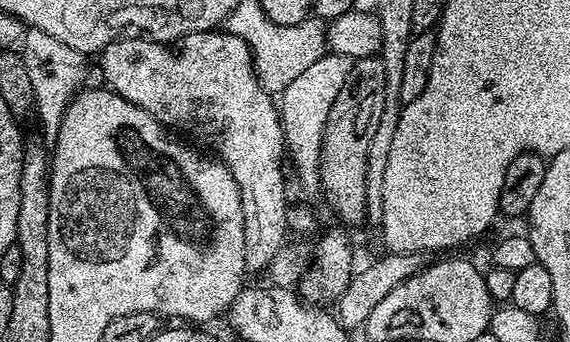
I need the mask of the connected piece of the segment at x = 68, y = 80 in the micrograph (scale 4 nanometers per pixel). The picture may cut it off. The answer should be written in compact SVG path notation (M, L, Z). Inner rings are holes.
M36 27L28 28L24 32L19 47L20 55L25 61L25 69L28 70L29 81L32 82L35 117L41 125L42 142L49 147L56 143L57 134L60 133L61 121L65 109L71 103L75 94L88 82L90 58L80 50L70 48L69 45L53 37L52 34L44 33Z

